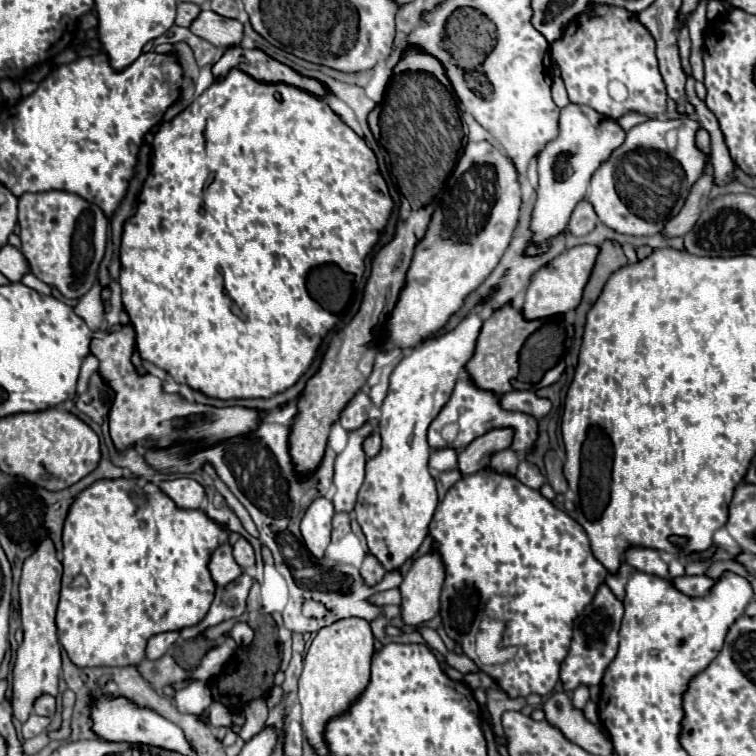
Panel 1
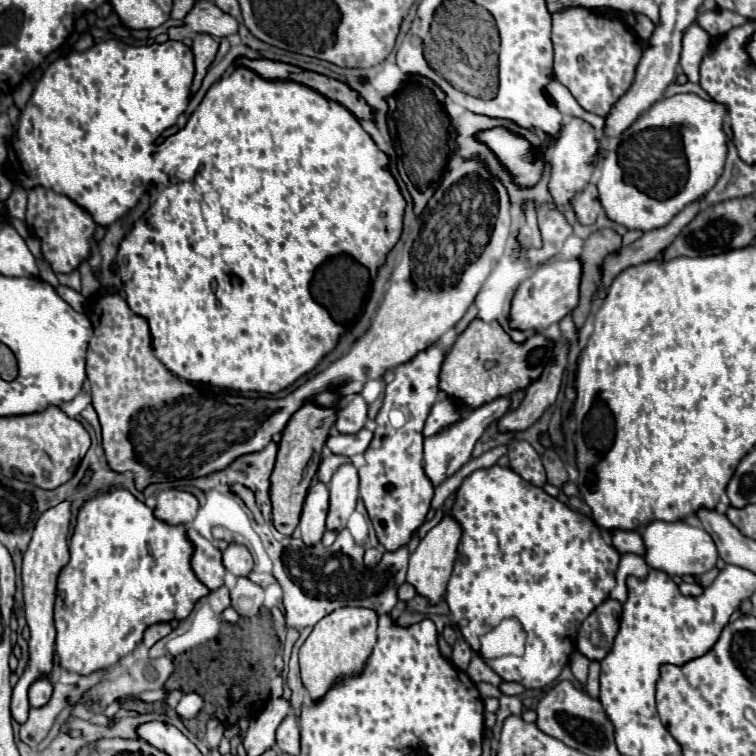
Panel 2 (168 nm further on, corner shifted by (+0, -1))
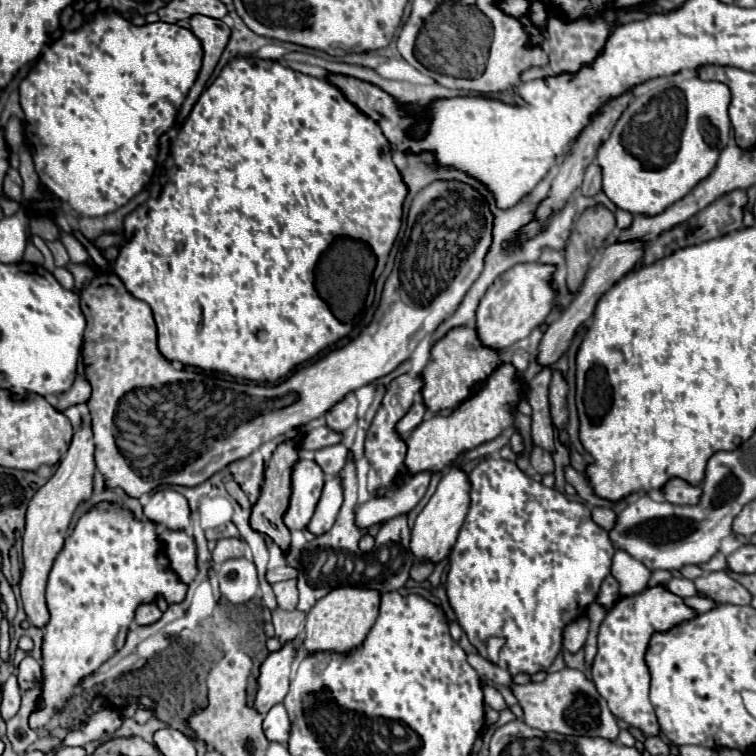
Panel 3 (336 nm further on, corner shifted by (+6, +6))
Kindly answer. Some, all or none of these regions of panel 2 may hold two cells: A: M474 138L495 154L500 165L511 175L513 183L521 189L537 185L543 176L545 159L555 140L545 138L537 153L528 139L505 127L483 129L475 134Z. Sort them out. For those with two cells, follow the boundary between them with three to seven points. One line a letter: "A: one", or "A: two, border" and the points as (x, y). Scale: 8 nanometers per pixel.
A: one

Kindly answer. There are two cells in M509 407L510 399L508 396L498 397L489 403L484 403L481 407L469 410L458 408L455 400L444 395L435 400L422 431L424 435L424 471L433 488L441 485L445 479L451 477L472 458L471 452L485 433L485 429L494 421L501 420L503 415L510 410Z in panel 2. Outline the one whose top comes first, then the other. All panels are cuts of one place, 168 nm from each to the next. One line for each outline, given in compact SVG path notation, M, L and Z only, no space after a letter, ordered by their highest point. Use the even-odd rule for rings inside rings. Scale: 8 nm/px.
M441 395L440 399L435 400L435 404L431 407L431 411L429 411L423 426L422 434L424 438L430 438L435 434L439 434L439 431L444 430L446 426L458 422L462 418L463 410L458 408L455 400Z
M508 396L498 397L489 403L484 403L481 407L475 409L463 410L462 418L458 422L446 426L444 430L439 431L430 438L423 440L423 462L424 471L433 488L441 485L445 479L451 477L458 469L472 458L471 452L477 441L485 433L485 429L494 421L501 420L503 415L510 410L510 399Z

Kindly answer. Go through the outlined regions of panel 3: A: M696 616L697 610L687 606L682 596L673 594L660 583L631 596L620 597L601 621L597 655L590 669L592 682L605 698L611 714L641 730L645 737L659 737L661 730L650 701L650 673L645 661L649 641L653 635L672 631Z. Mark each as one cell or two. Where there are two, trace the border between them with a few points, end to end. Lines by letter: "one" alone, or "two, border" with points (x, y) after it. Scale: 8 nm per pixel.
A: one

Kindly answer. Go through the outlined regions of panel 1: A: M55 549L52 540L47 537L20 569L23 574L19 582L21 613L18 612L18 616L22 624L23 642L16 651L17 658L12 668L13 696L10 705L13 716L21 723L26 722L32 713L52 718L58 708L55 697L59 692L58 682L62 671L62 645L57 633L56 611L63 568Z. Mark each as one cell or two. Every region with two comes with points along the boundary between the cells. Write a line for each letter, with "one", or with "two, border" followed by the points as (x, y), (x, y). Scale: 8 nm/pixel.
A: two, border (54, 697), (47, 693), (41, 695), (33, 704), (34, 712)

